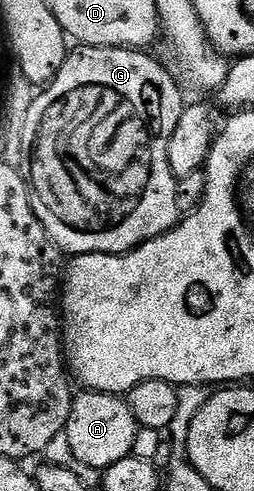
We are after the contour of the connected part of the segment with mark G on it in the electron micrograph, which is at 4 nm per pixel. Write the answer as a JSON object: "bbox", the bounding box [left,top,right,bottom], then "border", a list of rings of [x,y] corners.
{"bbox":[21,46,184,257],"border":[[[79,46],[77,49],[71,50],[66,56],[64,65],[56,73],[56,77],[45,88],[43,93],[35,94],[34,104],[28,110],[27,121],[24,124],[23,131],[23,161],[26,166],[21,168],[23,179],[28,181],[28,190],[30,193],[30,204],[36,213],[36,217],[40,217],[40,225],[44,225],[44,229],[48,233],[51,241],[57,245],[60,250],[67,256],[73,257],[76,255],[124,255],[128,251],[134,251],[140,245],[144,245],[148,241],[152,241],[156,237],[160,237],[164,233],[168,233],[180,221],[180,212],[176,205],[176,189],[178,188],[178,178],[172,173],[172,165],[168,165],[168,145],[172,141],[172,133],[176,133],[176,125],[180,121],[184,110],[184,92],[178,87],[178,82],[172,78],[169,70],[165,66],[162,67],[156,60],[142,49],[131,49],[129,47],[84,47]]]}

